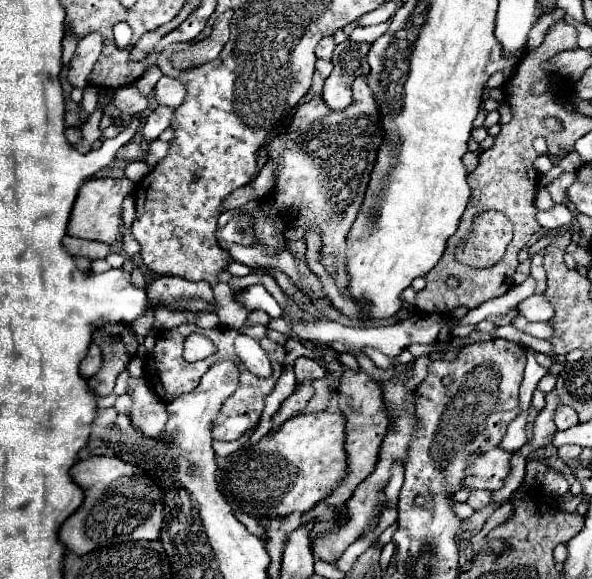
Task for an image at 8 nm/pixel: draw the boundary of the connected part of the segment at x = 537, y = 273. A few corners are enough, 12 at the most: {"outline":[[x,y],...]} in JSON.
{"outline":[[542,256],[532,258],[532,278],[536,292],[546,290],[546,272],[542,268]]}

